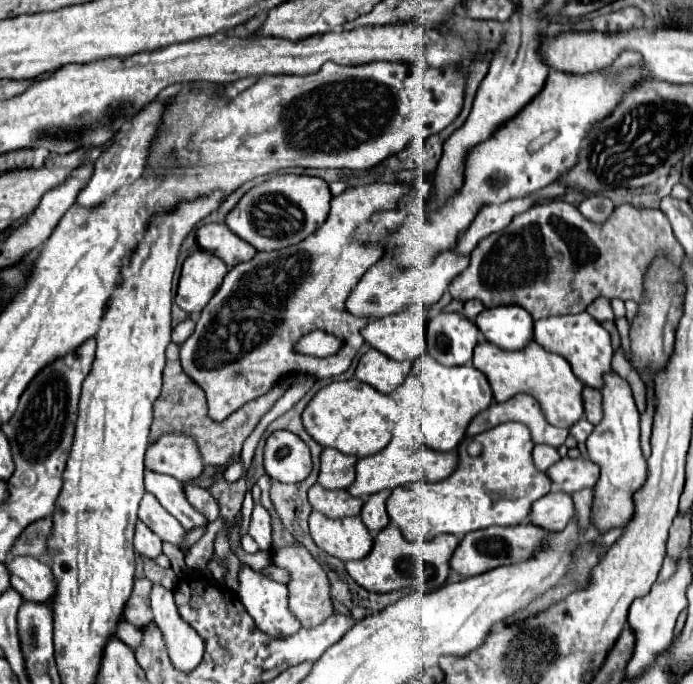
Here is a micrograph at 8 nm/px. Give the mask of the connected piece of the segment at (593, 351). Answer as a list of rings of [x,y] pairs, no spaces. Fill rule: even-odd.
[[[586,311],[578,315],[560,315],[560,317],[546,317],[538,319],[534,323],[534,341],[540,343],[546,351],[562,355],[574,375],[588,387],[600,389],[602,387],[602,375],[610,371],[610,361],[612,361],[612,345],[610,345],[610,335],[608,331]]]

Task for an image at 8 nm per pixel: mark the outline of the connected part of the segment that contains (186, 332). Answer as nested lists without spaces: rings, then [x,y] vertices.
[[[190,317],[190,319],[186,319],[186,321],[182,321],[182,323],[178,323],[174,329],[172,329],[172,341],[174,343],[184,343],[190,335],[192,335],[192,331],[194,331],[194,317]]]

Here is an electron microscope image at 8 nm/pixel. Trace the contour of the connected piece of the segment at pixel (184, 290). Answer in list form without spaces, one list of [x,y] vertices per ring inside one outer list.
[[[208,251],[186,257],[176,293],[176,305],[186,313],[200,313],[214,297],[226,275],[226,263]]]

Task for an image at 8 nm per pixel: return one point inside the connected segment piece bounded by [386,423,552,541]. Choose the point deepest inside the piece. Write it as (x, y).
(497, 487)

